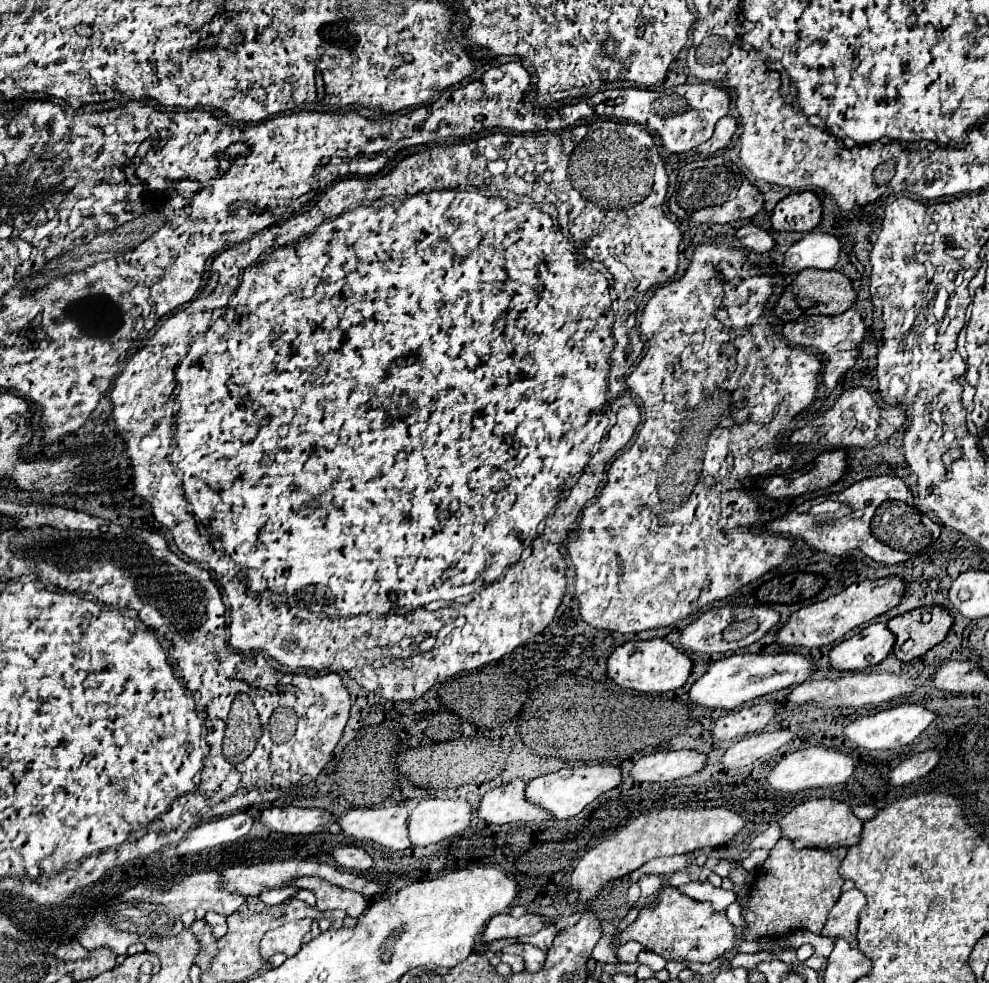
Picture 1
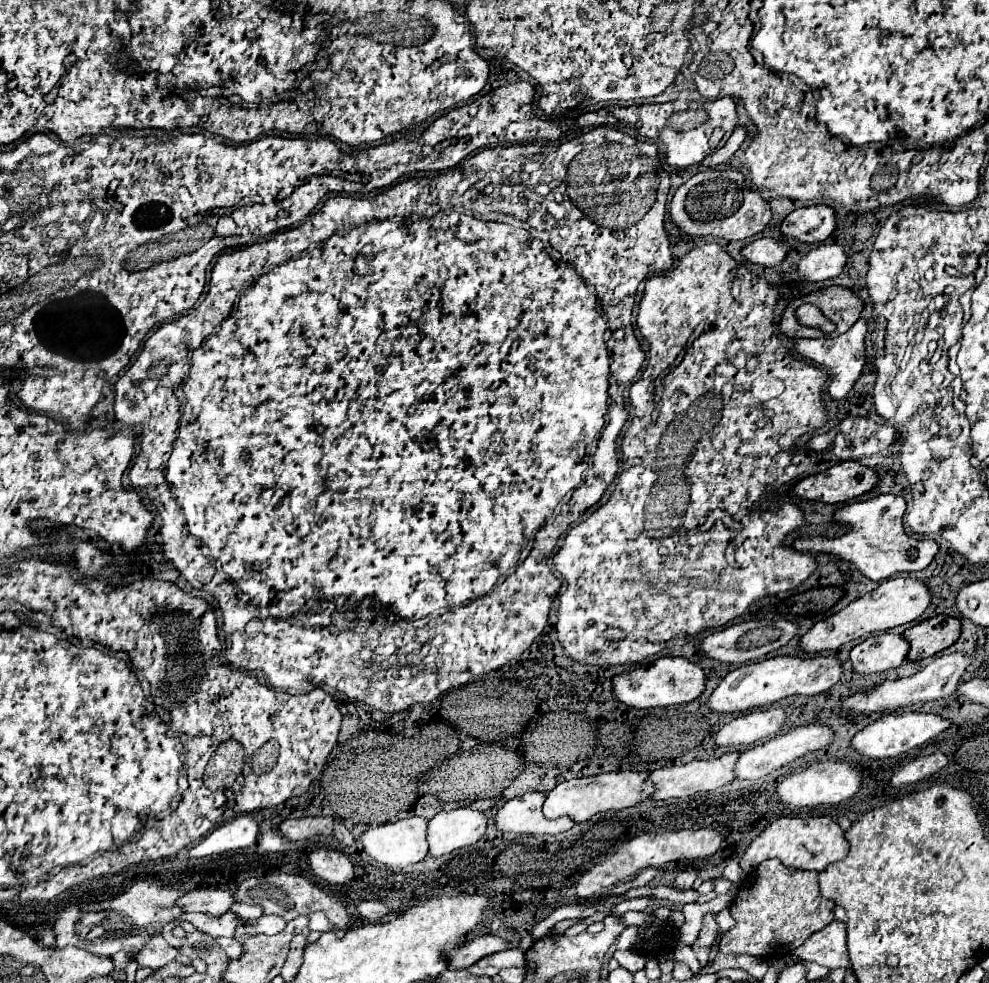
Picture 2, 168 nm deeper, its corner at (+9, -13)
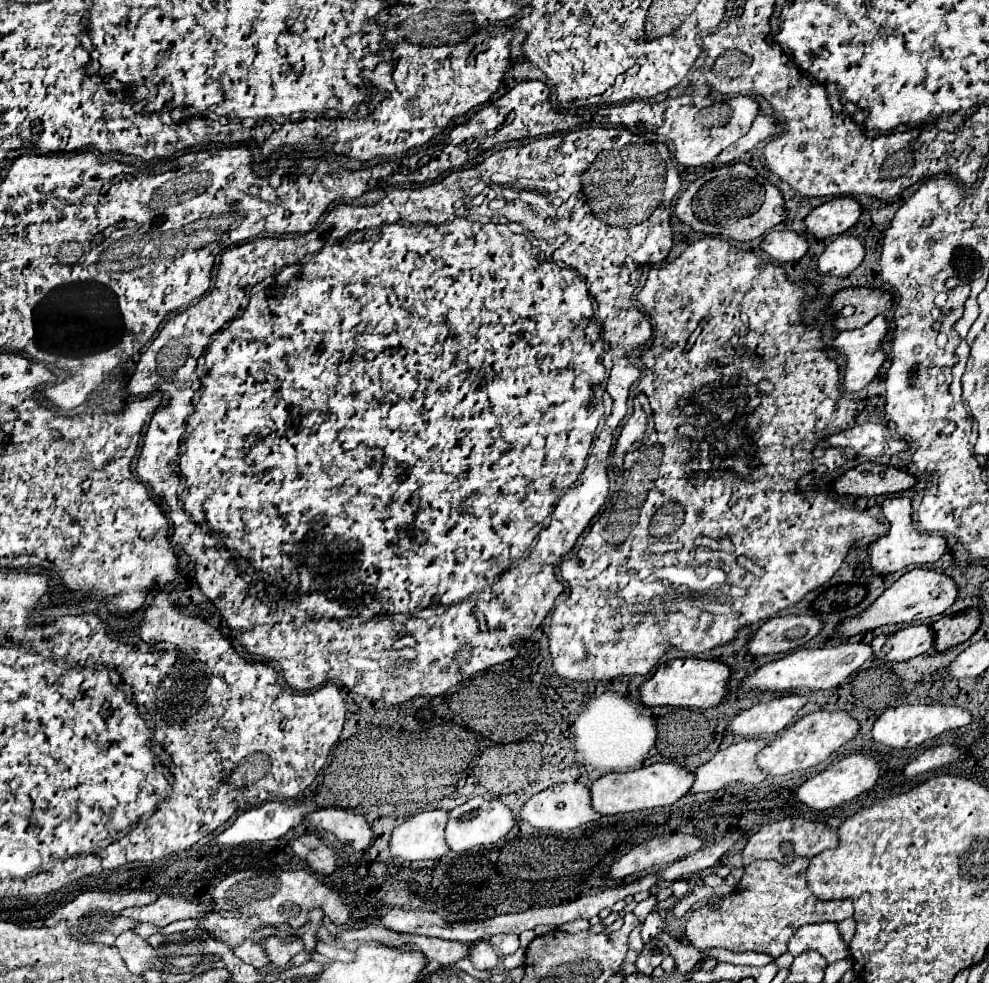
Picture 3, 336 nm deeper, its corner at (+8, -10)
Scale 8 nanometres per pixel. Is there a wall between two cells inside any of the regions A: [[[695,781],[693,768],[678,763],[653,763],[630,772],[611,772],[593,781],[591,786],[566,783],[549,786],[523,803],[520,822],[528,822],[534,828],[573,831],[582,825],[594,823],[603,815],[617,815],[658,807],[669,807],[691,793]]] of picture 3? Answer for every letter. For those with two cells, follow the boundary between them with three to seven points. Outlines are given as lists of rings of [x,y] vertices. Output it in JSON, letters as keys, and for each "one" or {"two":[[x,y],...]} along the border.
{"A":{"two":[[590,787],[592,806],[601,815]]}}

